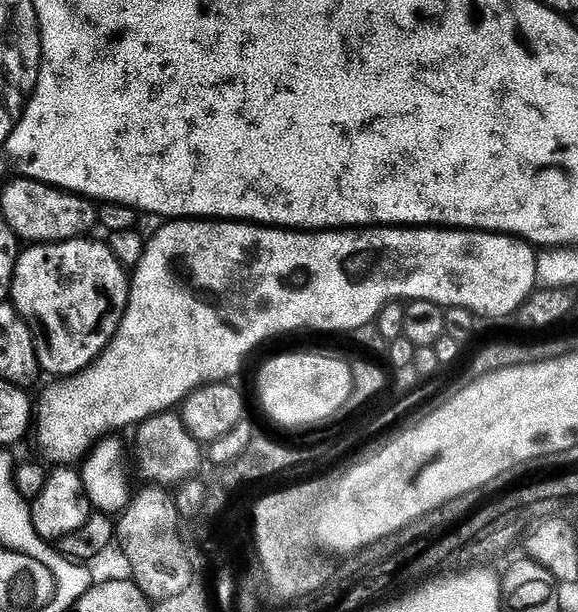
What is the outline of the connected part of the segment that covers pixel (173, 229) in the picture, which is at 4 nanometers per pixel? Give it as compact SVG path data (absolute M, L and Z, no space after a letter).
M171 220L147 238L147 247L141 256L141 264L133 268L130 275L131 295L127 298L127 310L119 325L119 330L111 338L108 346L99 357L80 374L56 381L37 402L37 434L39 442L47 449L55 464L75 464L92 449L100 439L105 439L113 430L123 430L126 426L138 427L146 418L154 414L171 412L182 403L193 390L211 383L211 358L215 360L215 382L231 380L243 366L243 357L255 350L266 338L275 338L278 334L287 334L290 330L347 330L354 332L362 326L372 325L375 317L390 302L398 298L407 298L411 302L435 302L444 308L459 306L469 309L475 315L484 318L510 319L521 304L534 294L539 277L537 276L536 247L510 234L497 234L481 230L461 230L458 228L400 228L397 226L372 226L370 228L340 228L304 232L286 228L272 228L238 220Z

